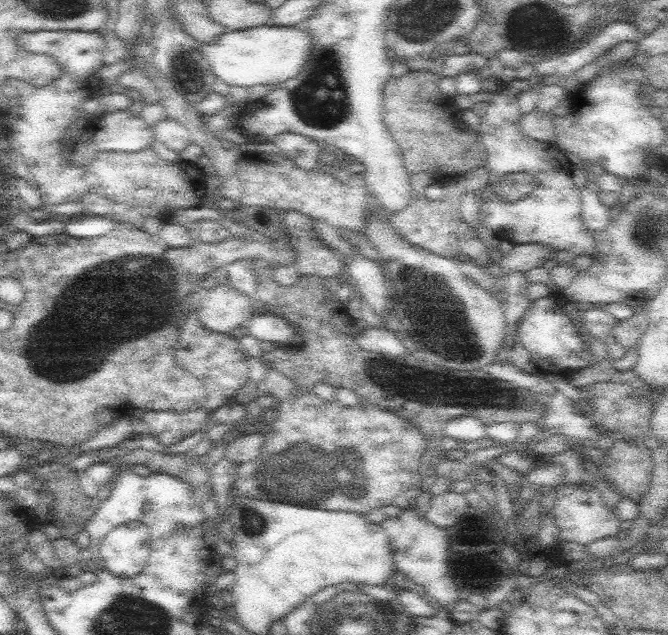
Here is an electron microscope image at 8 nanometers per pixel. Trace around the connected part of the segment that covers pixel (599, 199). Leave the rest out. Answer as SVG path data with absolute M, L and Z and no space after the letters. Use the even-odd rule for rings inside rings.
M587 187L580 189L582 196L582 220L590 229L599 231L608 225L615 211L614 206L608 206L604 202L604 194L591 190Z

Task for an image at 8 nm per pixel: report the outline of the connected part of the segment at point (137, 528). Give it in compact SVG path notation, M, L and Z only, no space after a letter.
M136 521L111 530L102 541L102 566L123 578L136 576L148 564L151 555L150 527Z

